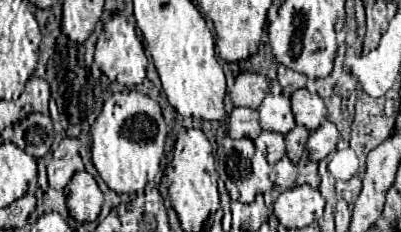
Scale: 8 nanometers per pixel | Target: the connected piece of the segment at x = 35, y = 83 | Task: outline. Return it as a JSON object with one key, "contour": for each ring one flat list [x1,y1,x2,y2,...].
{"contour":[[30,76,28,82,26,82,26,88,20,96,24,110,48,114,48,98,50,98,50,86,42,78]]}

